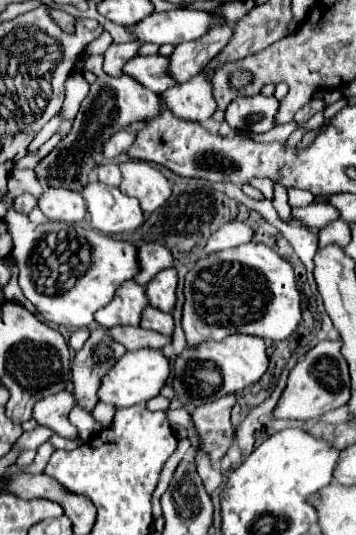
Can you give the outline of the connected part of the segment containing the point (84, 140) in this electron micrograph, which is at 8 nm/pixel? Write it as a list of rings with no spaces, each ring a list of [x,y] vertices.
[[[90,55],[84,61],[84,69],[92,71],[98,77],[98,81],[90,85],[90,93],[82,101],[80,113],[74,119],[70,133],[60,141],[62,147],[52,149],[34,169],[38,181],[42,181],[44,185],[64,185],[70,191],[82,191],[84,185],[90,181],[90,173],[96,167],[96,155],[102,153],[102,145],[106,143],[106,139],[110,139],[114,133],[122,129],[158,117],[160,113],[158,95],[150,93],[128,75],[122,75],[118,79],[106,75],[102,71],[102,55]]]

